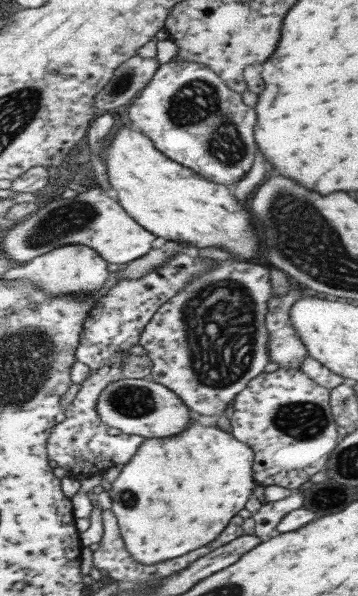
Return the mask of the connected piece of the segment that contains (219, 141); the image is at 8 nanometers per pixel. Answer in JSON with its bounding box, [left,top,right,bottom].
[128,59,259,188]

